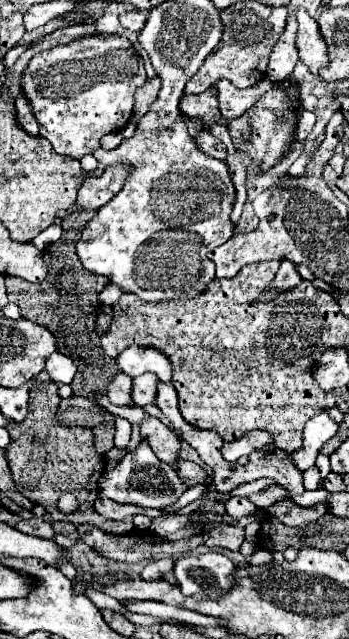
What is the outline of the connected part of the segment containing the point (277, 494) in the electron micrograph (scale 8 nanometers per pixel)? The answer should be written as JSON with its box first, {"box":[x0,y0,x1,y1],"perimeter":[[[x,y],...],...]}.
{"box":[248,485,288,509],"perimeter":[[[270,485],[270,487],[266,487],[266,489],[258,491],[258,493],[248,495],[248,499],[250,499],[256,507],[260,507],[260,509],[268,509],[268,507],[274,505],[280,497],[288,497],[288,491],[284,491],[280,485]]]}

